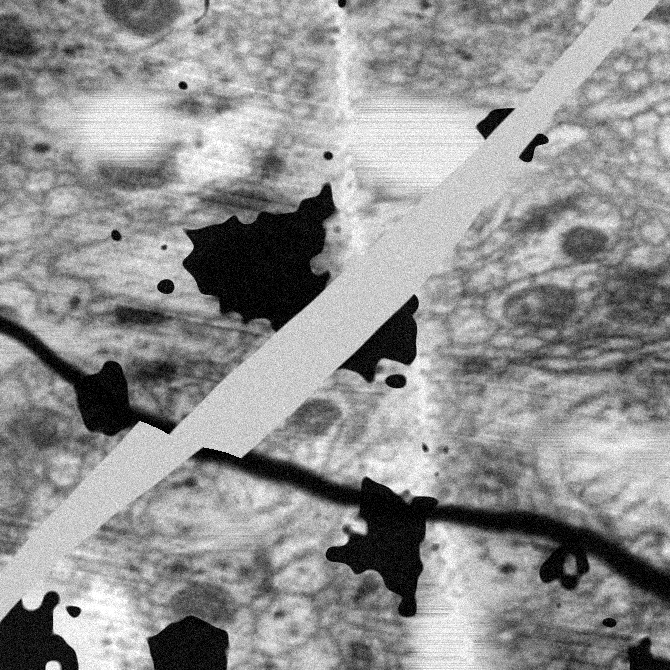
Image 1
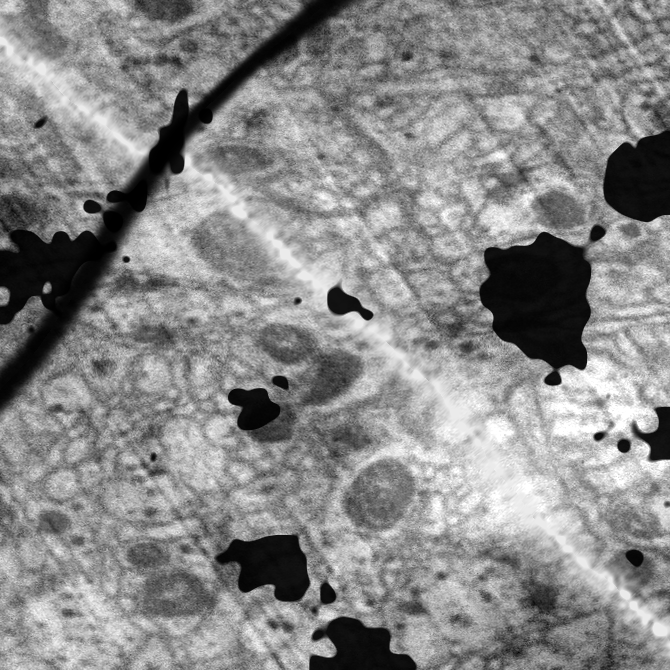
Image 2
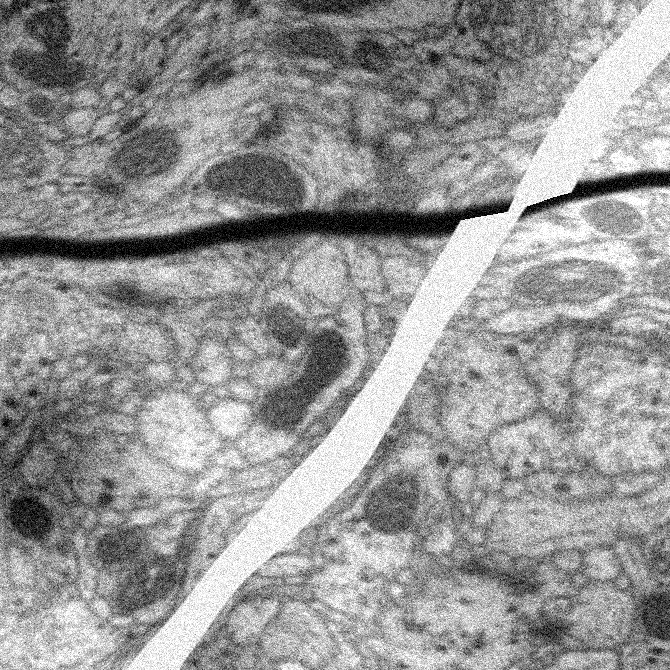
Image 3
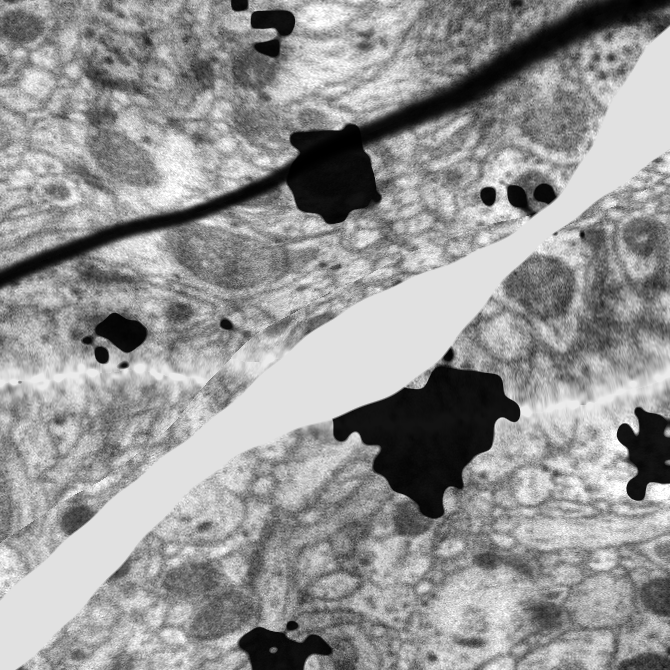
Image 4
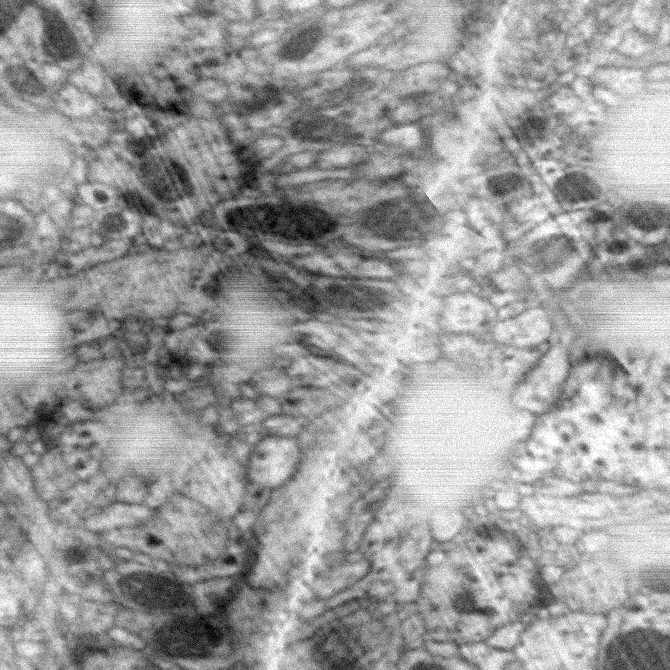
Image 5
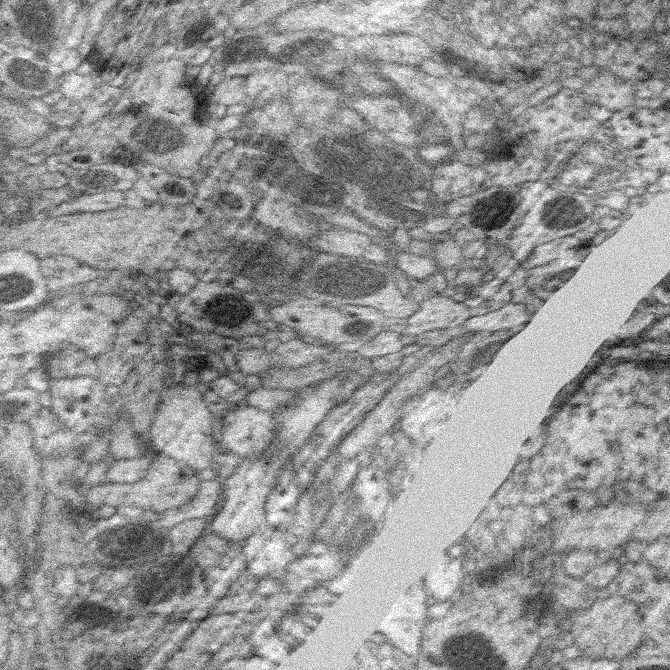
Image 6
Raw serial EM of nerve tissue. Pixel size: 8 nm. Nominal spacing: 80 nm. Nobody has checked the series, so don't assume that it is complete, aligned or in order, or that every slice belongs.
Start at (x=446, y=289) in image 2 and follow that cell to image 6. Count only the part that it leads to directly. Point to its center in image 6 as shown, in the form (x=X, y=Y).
(x=437, y=314)

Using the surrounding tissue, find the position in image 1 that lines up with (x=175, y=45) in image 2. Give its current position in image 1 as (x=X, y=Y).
(x=156, y=47)

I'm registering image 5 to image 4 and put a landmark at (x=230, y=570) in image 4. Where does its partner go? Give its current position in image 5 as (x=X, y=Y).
(x=204, y=598)

